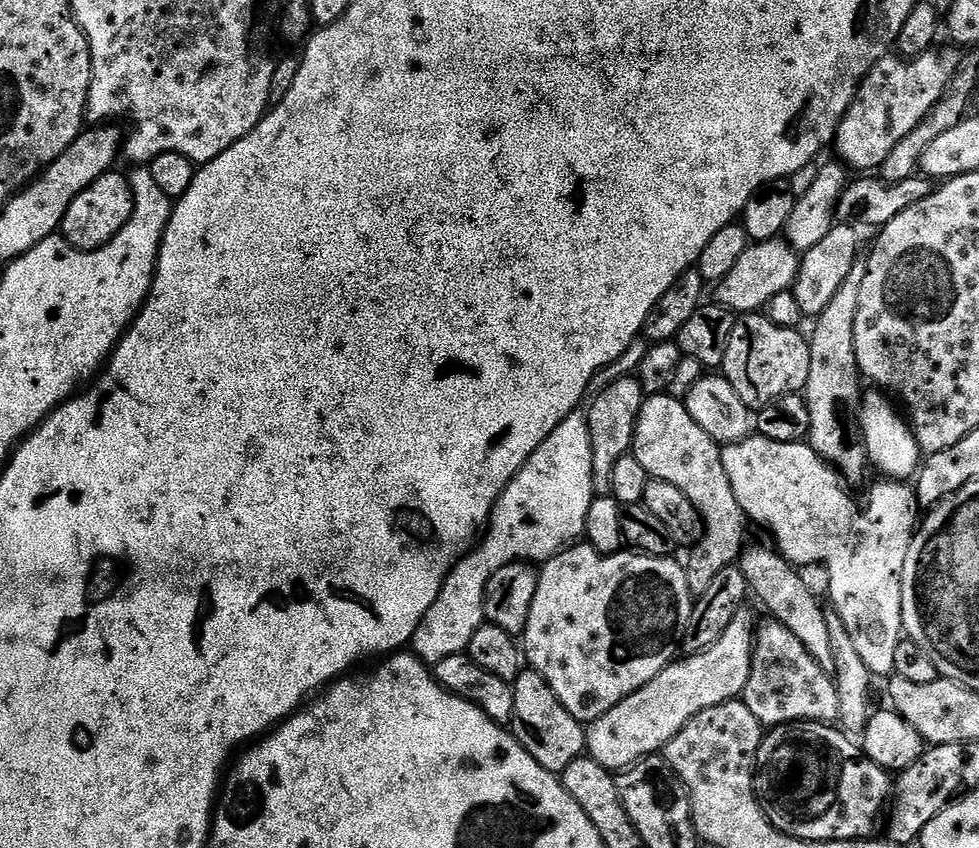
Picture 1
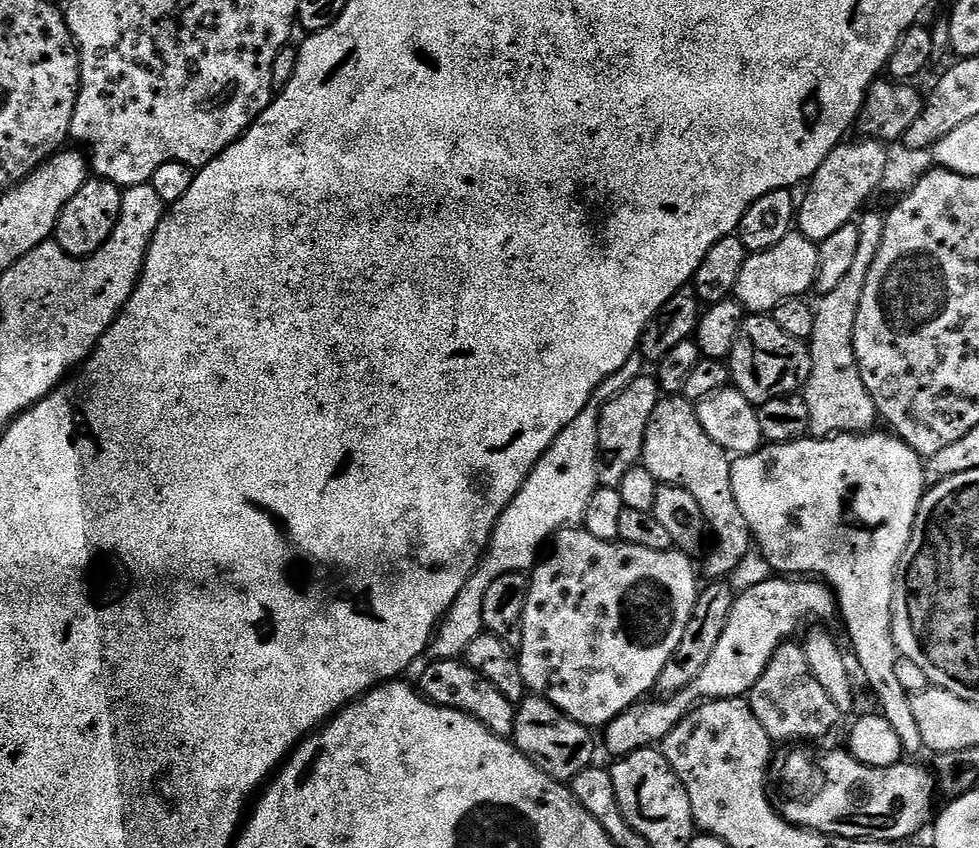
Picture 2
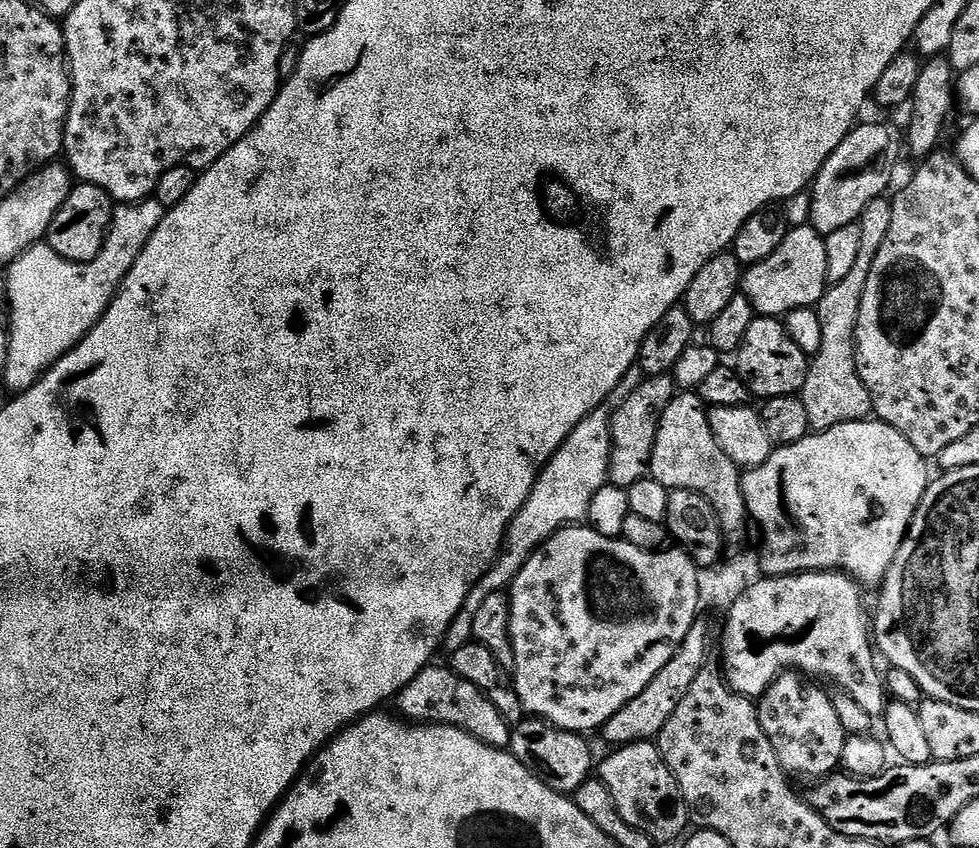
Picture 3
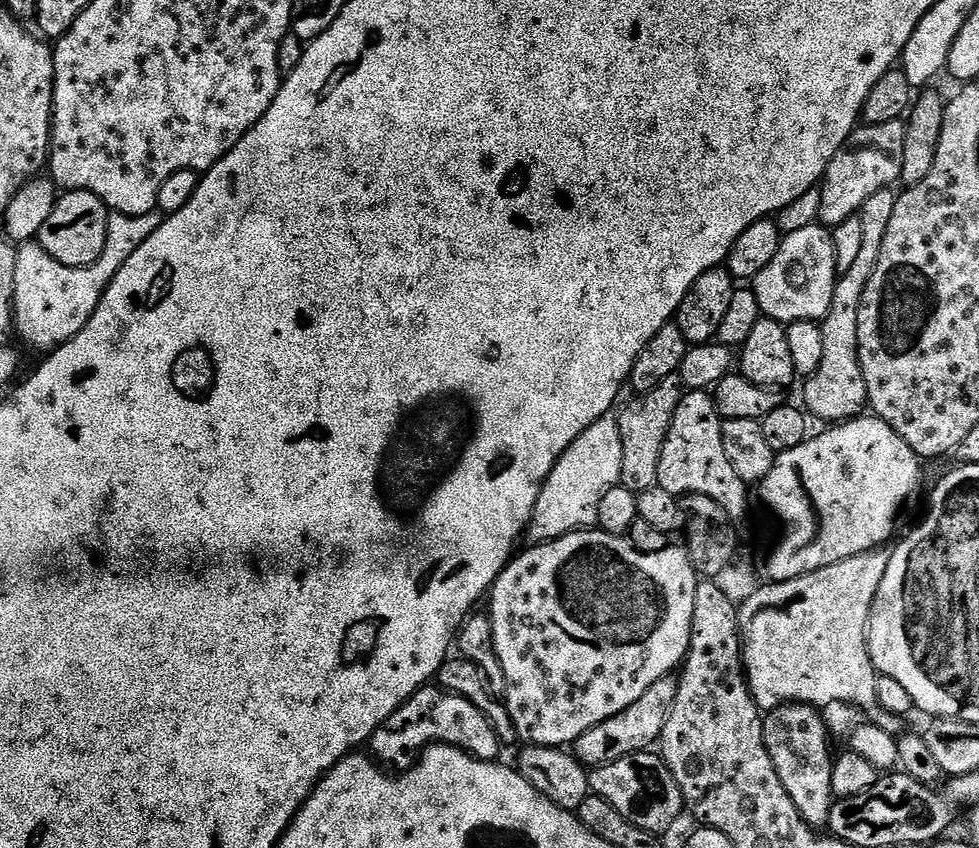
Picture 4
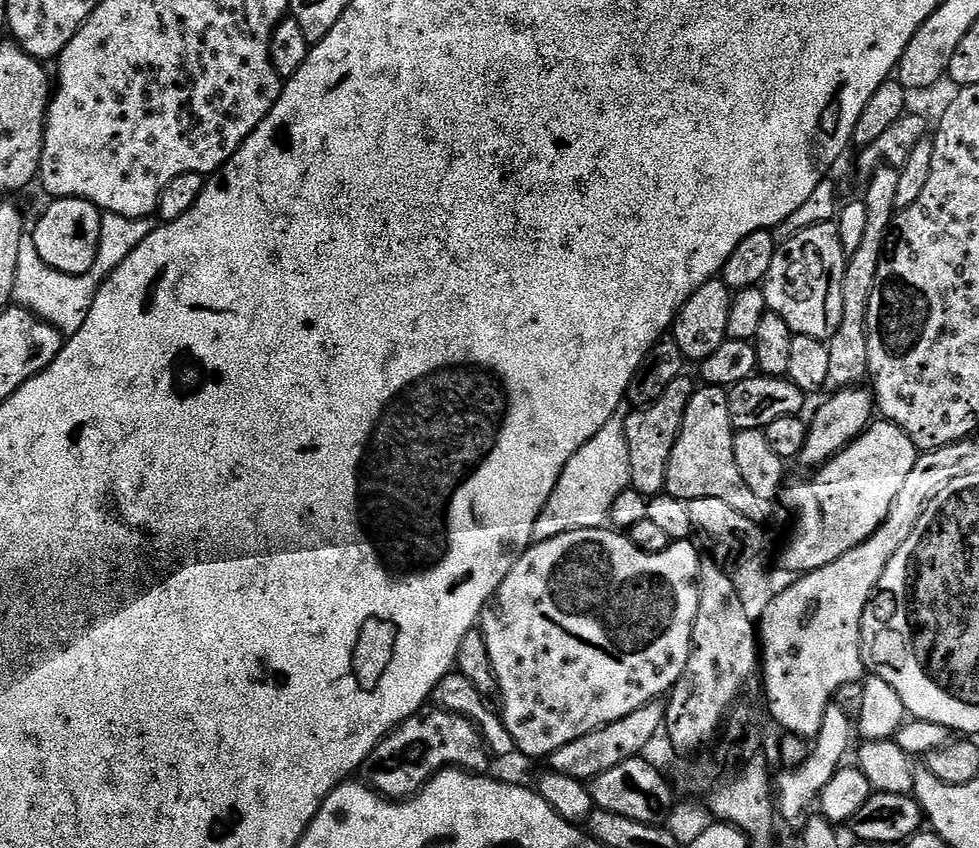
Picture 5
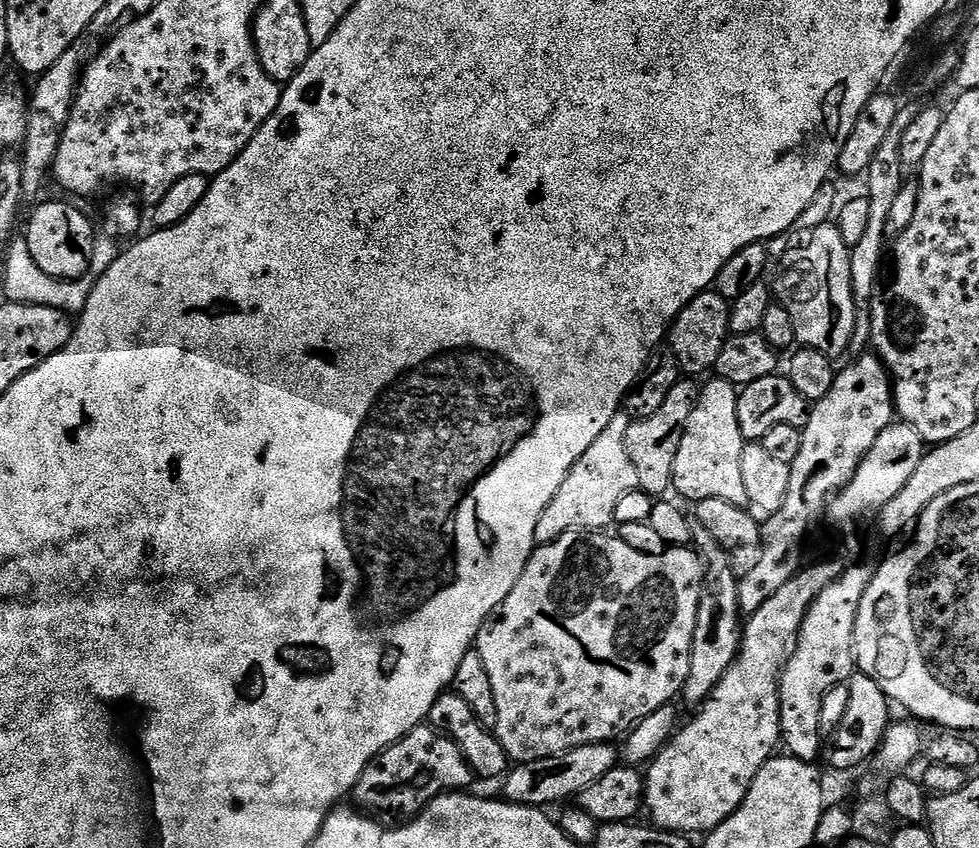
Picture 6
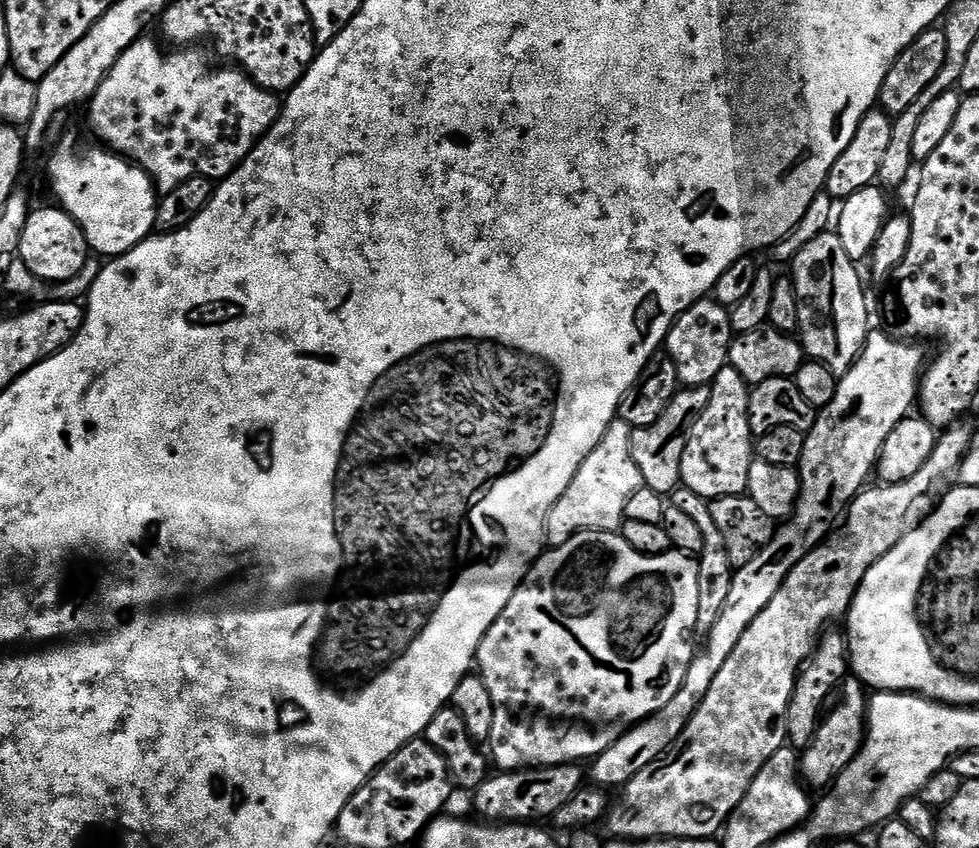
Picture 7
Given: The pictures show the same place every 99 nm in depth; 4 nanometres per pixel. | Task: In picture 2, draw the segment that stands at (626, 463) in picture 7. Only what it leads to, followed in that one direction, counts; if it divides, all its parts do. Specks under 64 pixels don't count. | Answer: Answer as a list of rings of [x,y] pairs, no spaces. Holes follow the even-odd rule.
[[[637,354],[628,359],[626,366],[622,366],[622,370],[610,374],[610,378],[606,378],[606,382],[602,382],[602,386],[598,386],[598,390],[594,390],[594,394],[582,410],[582,414],[578,414],[578,418],[574,418],[574,422],[570,422],[570,426],[566,426],[566,430],[562,430],[562,434],[558,434],[558,438],[554,438],[554,442],[548,447],[546,454],[542,454],[542,458],[526,478],[522,490],[518,490],[518,494],[512,499],[510,506],[506,506],[506,510],[501,514],[500,523],[492,531],[492,542],[484,559],[480,561],[476,571],[473,572],[472,577],[466,582],[466,586],[458,594],[458,598],[454,598],[447,617],[440,621],[430,645],[432,660],[461,659],[466,646],[470,646],[470,642],[474,642],[474,638],[478,638],[480,633],[485,631],[482,602],[486,598],[486,590],[490,590],[490,585],[494,583],[494,578],[515,572],[531,573],[541,559],[540,547],[544,543],[547,545],[557,533],[569,526],[584,524],[587,507],[590,506],[592,495],[598,489],[596,462],[600,458],[600,443],[598,442],[600,411],[606,406],[608,400],[613,400],[615,396],[622,394],[622,390],[626,390],[626,386],[630,386],[630,382],[634,382],[634,378],[645,375],[646,368],[644,367],[646,367],[644,357]]]

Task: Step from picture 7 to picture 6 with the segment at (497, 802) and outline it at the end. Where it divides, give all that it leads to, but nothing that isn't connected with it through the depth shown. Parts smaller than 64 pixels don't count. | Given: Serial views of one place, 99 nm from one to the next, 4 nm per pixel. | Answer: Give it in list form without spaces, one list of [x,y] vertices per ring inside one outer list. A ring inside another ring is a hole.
[[[615,743],[583,744],[557,756],[516,764],[503,777],[502,796],[509,804],[529,804],[532,808],[544,808],[549,806],[548,804],[558,803],[559,800],[568,800],[571,796],[572,799],[579,797],[580,792],[586,790],[586,786],[594,786],[598,778],[610,774],[610,770],[617,767],[617,764],[618,748]]]

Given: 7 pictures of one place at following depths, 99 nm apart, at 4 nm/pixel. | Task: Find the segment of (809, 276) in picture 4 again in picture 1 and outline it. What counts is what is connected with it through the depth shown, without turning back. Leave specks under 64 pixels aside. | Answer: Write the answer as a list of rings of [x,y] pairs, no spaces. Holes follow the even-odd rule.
[[[784,238],[749,243],[746,254],[738,258],[734,270],[715,285],[715,303],[721,308],[729,308],[733,314],[756,314],[767,309],[774,294],[787,292],[795,285],[801,259],[801,253]]]

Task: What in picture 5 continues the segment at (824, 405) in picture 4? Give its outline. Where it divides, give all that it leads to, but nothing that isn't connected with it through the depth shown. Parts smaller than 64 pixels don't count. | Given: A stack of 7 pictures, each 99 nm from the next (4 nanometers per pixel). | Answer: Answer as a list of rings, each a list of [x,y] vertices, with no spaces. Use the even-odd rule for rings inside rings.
[[[881,166],[867,177],[868,189],[862,193],[866,206],[866,234],[862,246],[854,250],[844,265],[842,278],[842,326],[826,341],[830,354],[830,370],[827,371],[824,388],[829,393],[842,388],[854,388],[868,380],[868,311],[870,294],[874,290],[874,278],[886,247],[886,237],[898,211],[894,197],[898,191],[899,168]]]

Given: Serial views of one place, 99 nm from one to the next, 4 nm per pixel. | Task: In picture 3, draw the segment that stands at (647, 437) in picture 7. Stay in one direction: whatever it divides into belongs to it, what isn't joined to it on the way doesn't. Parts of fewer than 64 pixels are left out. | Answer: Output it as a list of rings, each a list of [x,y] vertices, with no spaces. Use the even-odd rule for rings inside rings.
[[[671,375],[649,376],[641,379],[638,390],[616,408],[612,416],[612,453],[608,463],[608,484],[627,490],[634,482],[645,479],[652,467],[654,438],[666,406],[678,395],[675,380]]]

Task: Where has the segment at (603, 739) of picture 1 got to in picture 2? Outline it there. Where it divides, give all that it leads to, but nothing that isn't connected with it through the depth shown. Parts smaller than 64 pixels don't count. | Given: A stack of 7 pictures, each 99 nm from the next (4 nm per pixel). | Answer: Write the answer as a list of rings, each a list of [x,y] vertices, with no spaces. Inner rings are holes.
[[[772,578],[776,580],[764,580],[761,584],[756,584],[753,588],[748,588],[744,593],[737,595],[732,601],[732,613],[730,618],[726,622],[726,630],[722,630],[722,638],[718,638],[718,646],[714,646],[714,654],[710,654],[710,662],[706,662],[706,666],[702,666],[702,674],[698,674],[698,678],[694,678],[694,682],[690,682],[690,686],[686,686],[681,690],[681,692],[673,692],[667,698],[660,698],[664,700],[652,700],[649,699],[647,702],[641,702],[632,705],[628,708],[621,716],[616,716],[612,719],[609,724],[604,725],[602,729],[602,735],[604,735],[604,740],[602,736],[602,748],[612,755],[612,758],[619,758],[621,756],[629,756],[634,754],[638,750],[643,748],[650,748],[659,745],[666,738],[666,734],[670,734],[670,730],[674,730],[674,726],[678,726],[678,722],[682,722],[682,718],[687,712],[691,712],[693,708],[697,707],[701,702],[705,700],[735,700],[737,698],[747,697],[748,693],[751,692],[752,688],[758,682],[758,678],[762,678],[762,674],[766,670],[766,666],[770,662],[770,658],[774,658],[774,654],[778,650],[778,646],[785,642],[791,641],[792,636],[800,627],[803,626],[807,620],[828,620],[831,616],[835,617],[837,615],[838,609],[836,606],[836,597],[831,589],[831,587],[825,586],[820,582],[813,582],[808,578]]]

